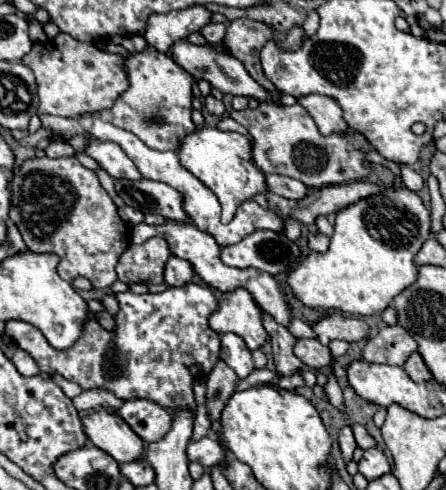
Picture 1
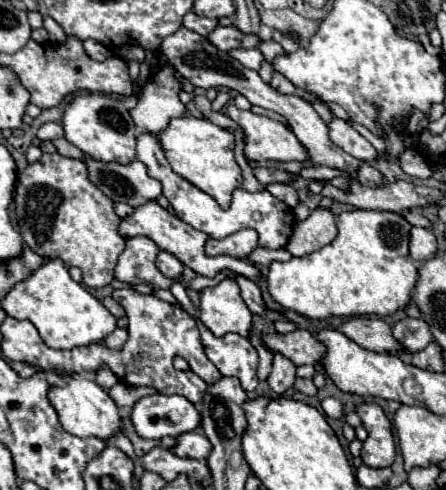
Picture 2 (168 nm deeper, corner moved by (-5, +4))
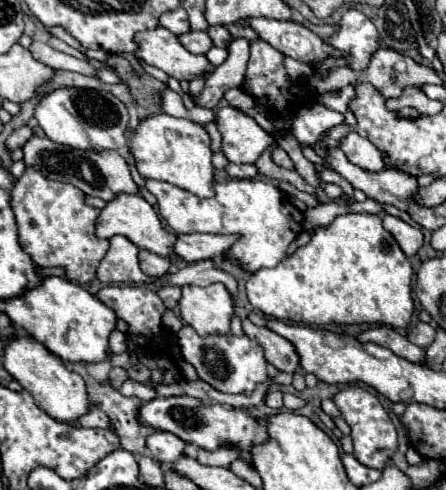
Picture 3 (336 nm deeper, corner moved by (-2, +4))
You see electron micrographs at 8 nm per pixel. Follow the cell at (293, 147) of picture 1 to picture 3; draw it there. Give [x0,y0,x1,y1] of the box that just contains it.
[216,106,274,164]

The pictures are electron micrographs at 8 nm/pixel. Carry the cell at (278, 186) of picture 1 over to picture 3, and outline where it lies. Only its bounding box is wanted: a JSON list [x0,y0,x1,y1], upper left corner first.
[226,164,258,178]

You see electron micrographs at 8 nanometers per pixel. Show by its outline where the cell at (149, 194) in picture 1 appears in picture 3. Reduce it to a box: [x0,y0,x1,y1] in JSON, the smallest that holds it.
[22,136,138,200]

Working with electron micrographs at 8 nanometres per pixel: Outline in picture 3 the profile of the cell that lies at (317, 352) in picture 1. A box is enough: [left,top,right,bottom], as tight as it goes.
[242,318,300,374]

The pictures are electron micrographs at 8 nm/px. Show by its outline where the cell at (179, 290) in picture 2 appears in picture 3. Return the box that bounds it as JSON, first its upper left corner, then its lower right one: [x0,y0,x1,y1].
[176,324,266,394]

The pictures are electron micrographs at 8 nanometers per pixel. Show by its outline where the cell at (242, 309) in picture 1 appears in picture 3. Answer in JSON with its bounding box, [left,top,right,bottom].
[180,284,232,336]

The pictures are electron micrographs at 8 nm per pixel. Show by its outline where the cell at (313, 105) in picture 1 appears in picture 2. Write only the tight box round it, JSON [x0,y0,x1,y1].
[327,116,377,162]

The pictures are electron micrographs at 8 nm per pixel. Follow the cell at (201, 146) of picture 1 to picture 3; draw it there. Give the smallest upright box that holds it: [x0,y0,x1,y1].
[126,114,212,198]

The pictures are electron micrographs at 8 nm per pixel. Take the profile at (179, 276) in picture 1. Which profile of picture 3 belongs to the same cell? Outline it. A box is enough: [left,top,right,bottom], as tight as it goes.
[138,250,170,276]

